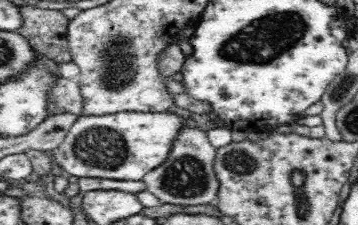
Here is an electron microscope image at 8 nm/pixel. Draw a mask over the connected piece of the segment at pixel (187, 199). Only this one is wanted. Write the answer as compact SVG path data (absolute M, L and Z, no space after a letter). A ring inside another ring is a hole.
M189 125L183 128L172 142L167 162L151 170L142 180L147 186L146 190L165 204L179 204L179 206L214 204L220 187L215 175L215 158L216 148L208 139L207 132Z

